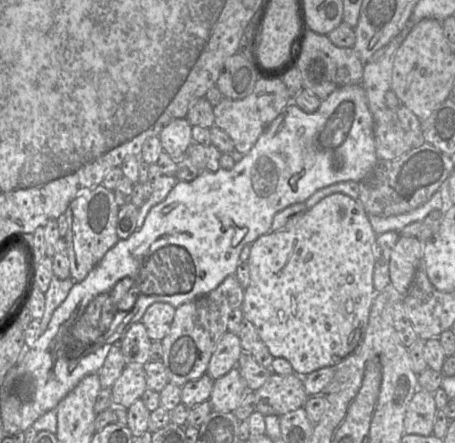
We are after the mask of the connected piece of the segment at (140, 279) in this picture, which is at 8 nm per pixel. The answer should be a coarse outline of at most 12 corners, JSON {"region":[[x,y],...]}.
{"region":[[362,83],[177,182],[17,363],[42,412],[147,308],[234,275],[274,216],[376,167]]}

